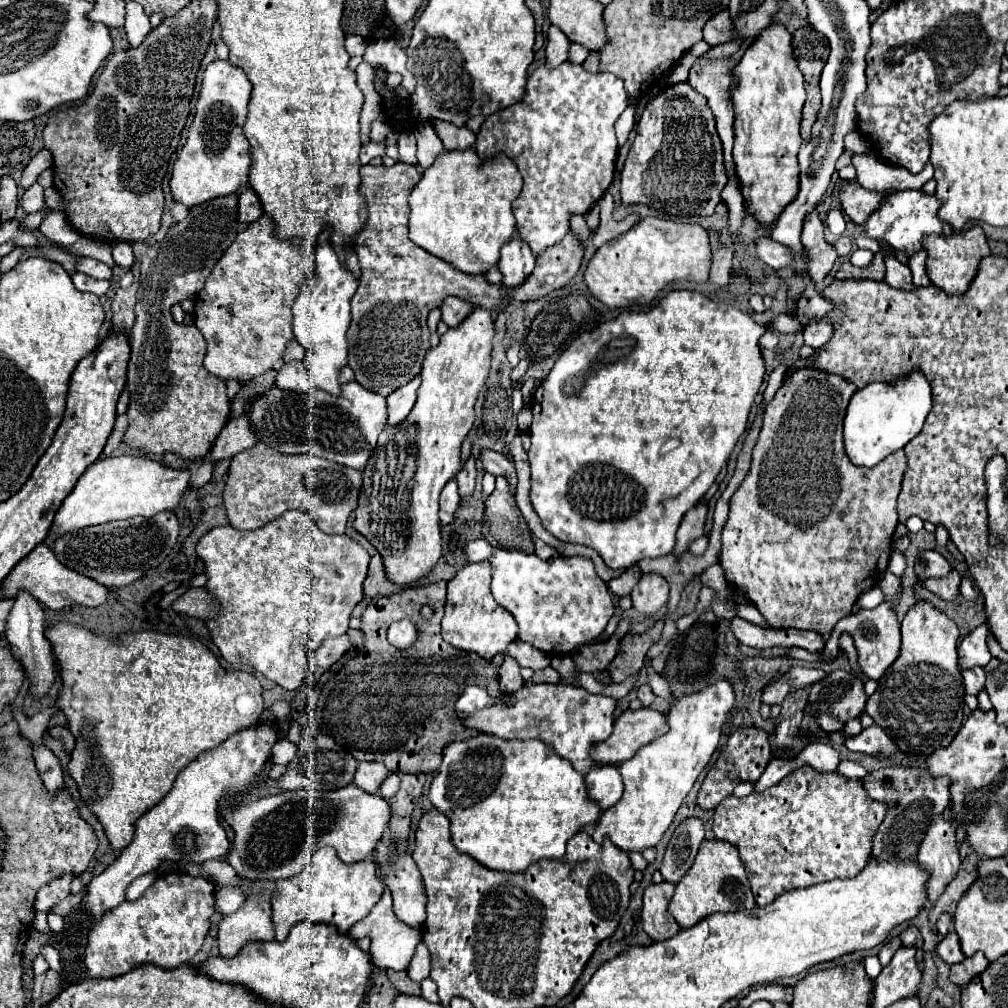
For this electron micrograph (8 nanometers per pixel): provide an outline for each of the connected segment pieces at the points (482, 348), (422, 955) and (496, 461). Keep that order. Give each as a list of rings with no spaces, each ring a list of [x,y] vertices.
[[[475,306],[471,314],[455,328],[449,328],[439,346],[431,348],[421,368],[421,386],[417,404],[399,426],[385,428],[375,450],[363,470],[363,490],[355,510],[355,530],[361,532],[383,556],[387,578],[397,584],[407,584],[423,578],[441,558],[441,530],[439,530],[439,492],[459,472],[461,444],[473,426],[473,406],[491,368],[491,350],[495,338],[495,314]]]
[[[419,942],[417,948],[415,948],[415,956],[411,958],[411,964],[407,968],[407,974],[415,982],[421,982],[421,980],[425,980],[429,976],[429,970],[431,970],[431,966],[429,966],[429,950],[427,950],[427,946],[423,942]]]
[[[485,448],[485,450],[481,450],[481,452],[479,452],[479,460],[481,460],[481,464],[483,464],[485,472],[489,472],[489,474],[493,474],[493,476],[505,474],[505,476],[509,478],[511,486],[515,486],[515,484],[517,484],[515,468],[513,468],[513,464],[511,464],[511,460],[509,460],[507,456],[503,456],[503,454],[495,452],[495,450]]]

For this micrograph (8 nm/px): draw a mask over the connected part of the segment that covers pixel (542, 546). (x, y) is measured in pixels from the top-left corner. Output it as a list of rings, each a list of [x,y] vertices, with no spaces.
[[[532,534],[532,540],[534,544],[534,553],[543,561],[550,562],[559,556],[559,553],[554,548],[545,544],[542,540],[539,540]]]

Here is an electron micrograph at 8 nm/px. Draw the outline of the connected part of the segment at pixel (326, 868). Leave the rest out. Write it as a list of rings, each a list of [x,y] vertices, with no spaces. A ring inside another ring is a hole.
[[[321,848],[313,862],[297,876],[279,880],[279,882],[249,882],[247,880],[247,894],[259,892],[263,888],[273,892],[273,926],[279,942],[283,942],[289,934],[289,930],[299,922],[317,922],[317,924],[331,924],[339,932],[347,932],[355,922],[365,918],[371,908],[377,904],[383,882],[377,878],[377,864],[373,858],[367,858],[363,862],[345,864],[337,858],[337,854],[331,848]]]

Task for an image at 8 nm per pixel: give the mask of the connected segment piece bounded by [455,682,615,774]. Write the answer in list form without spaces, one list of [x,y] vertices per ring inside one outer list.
[[[533,684],[523,686],[511,694],[513,704],[503,706],[499,698],[491,698],[479,686],[467,686],[455,704],[457,716],[467,728],[481,730],[505,740],[541,740],[555,748],[555,752],[573,762],[573,766],[587,774],[595,762],[589,758],[589,748],[605,740],[613,730],[615,700],[587,692],[581,686],[559,684]]]

